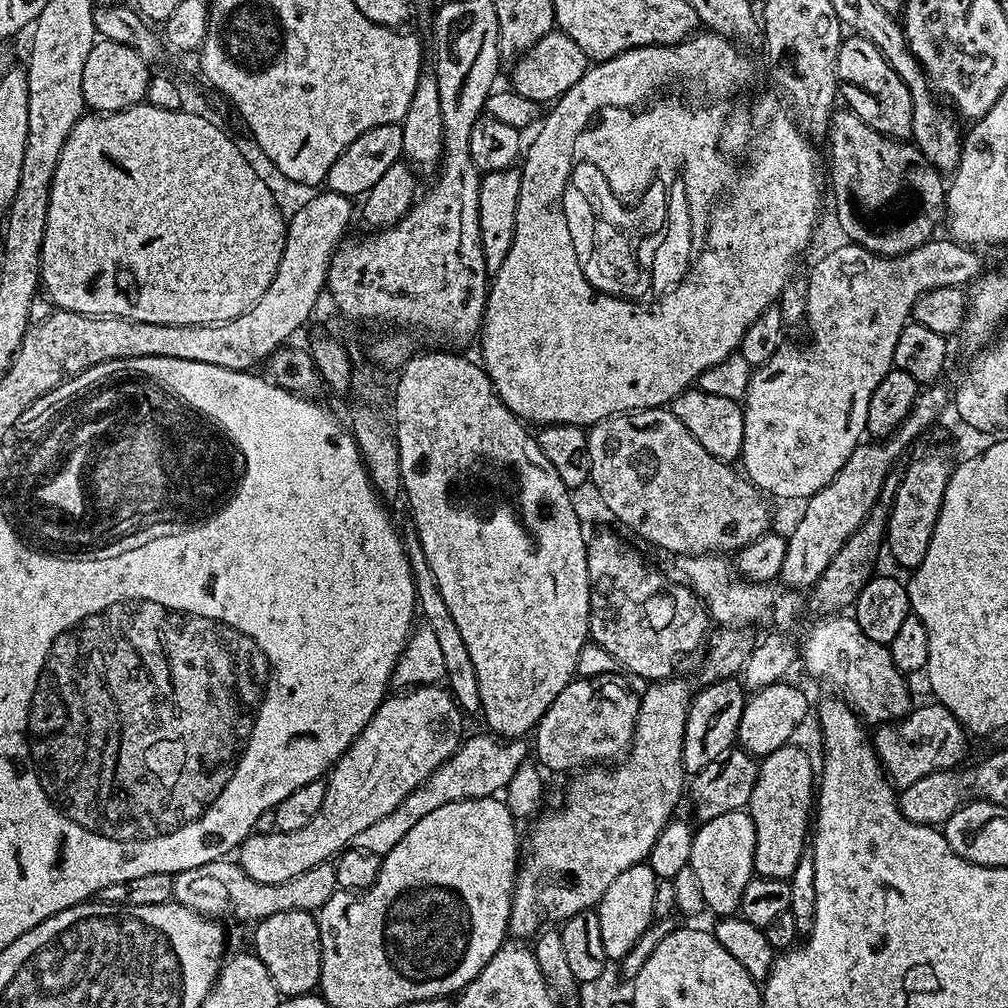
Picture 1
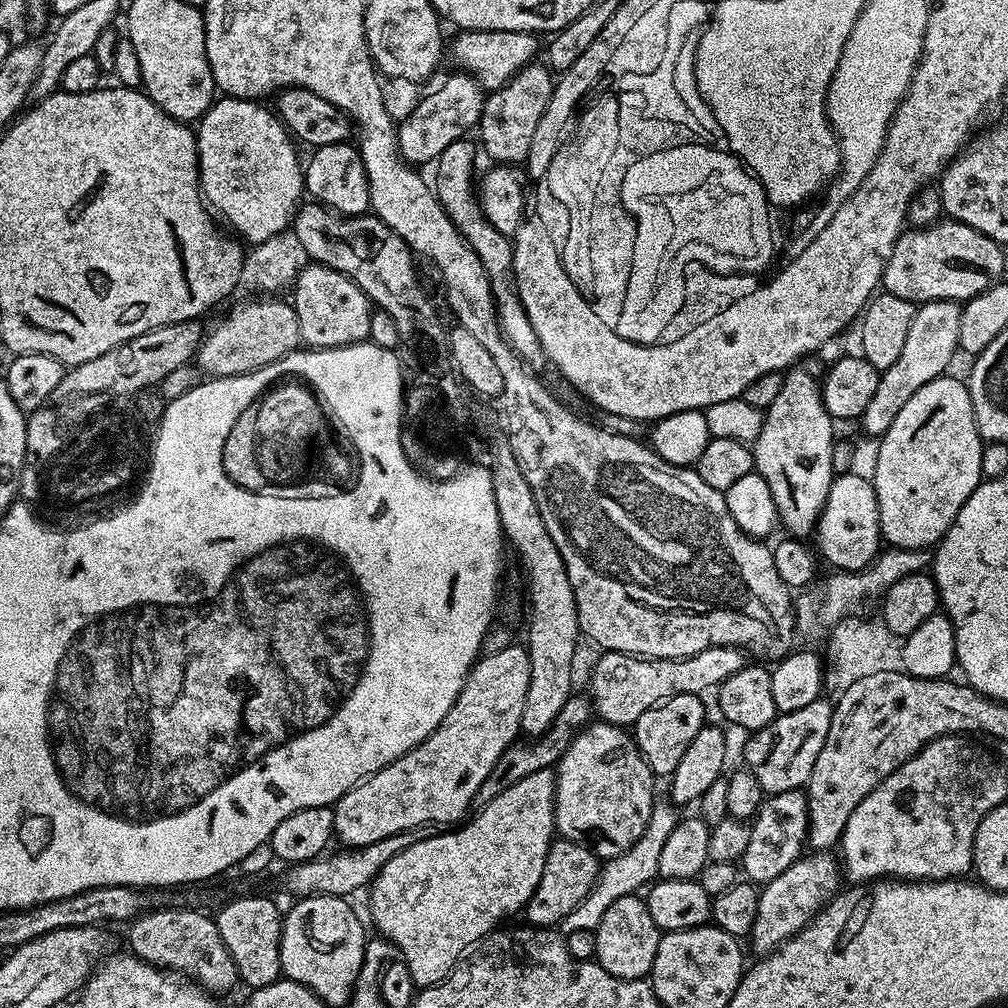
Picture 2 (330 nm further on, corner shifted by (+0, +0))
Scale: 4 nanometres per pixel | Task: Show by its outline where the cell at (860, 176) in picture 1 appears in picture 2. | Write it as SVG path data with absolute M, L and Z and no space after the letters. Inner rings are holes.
M941 218L929 228L913 228L900 233L892 248L890 258L884 267L883 291L898 298L906 298L917 305L927 304L929 300L954 300L963 302L985 292L991 284L997 283L1004 272L1005 249L986 234L966 226L951 218Z

